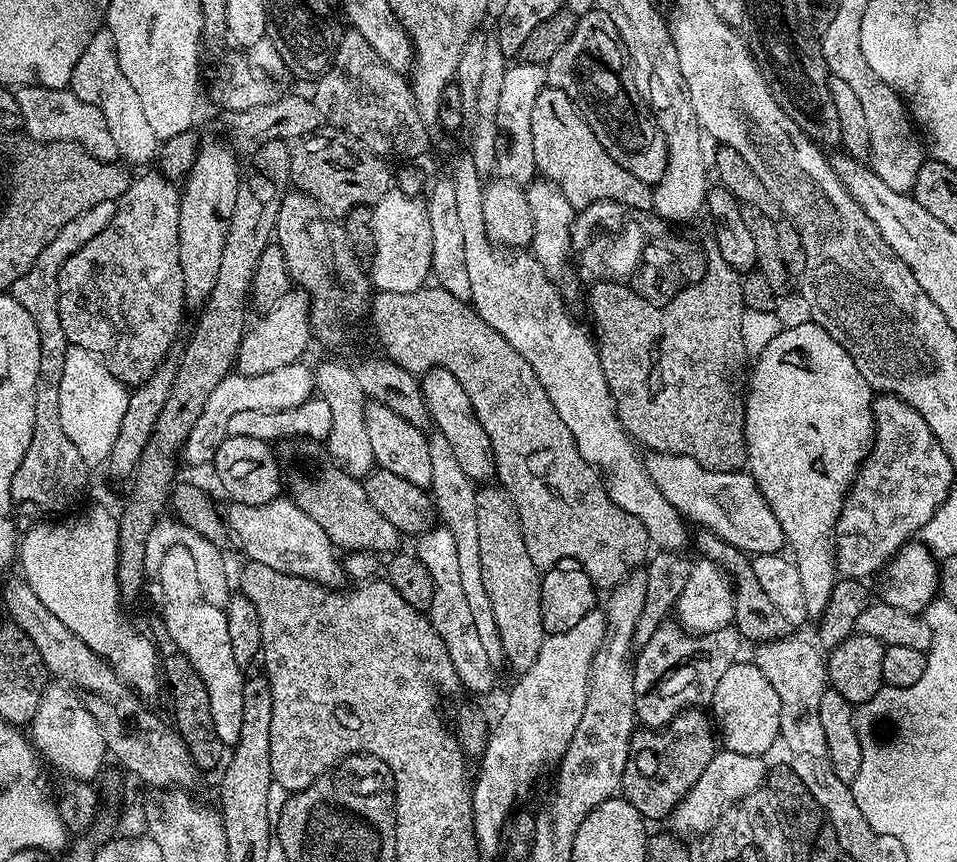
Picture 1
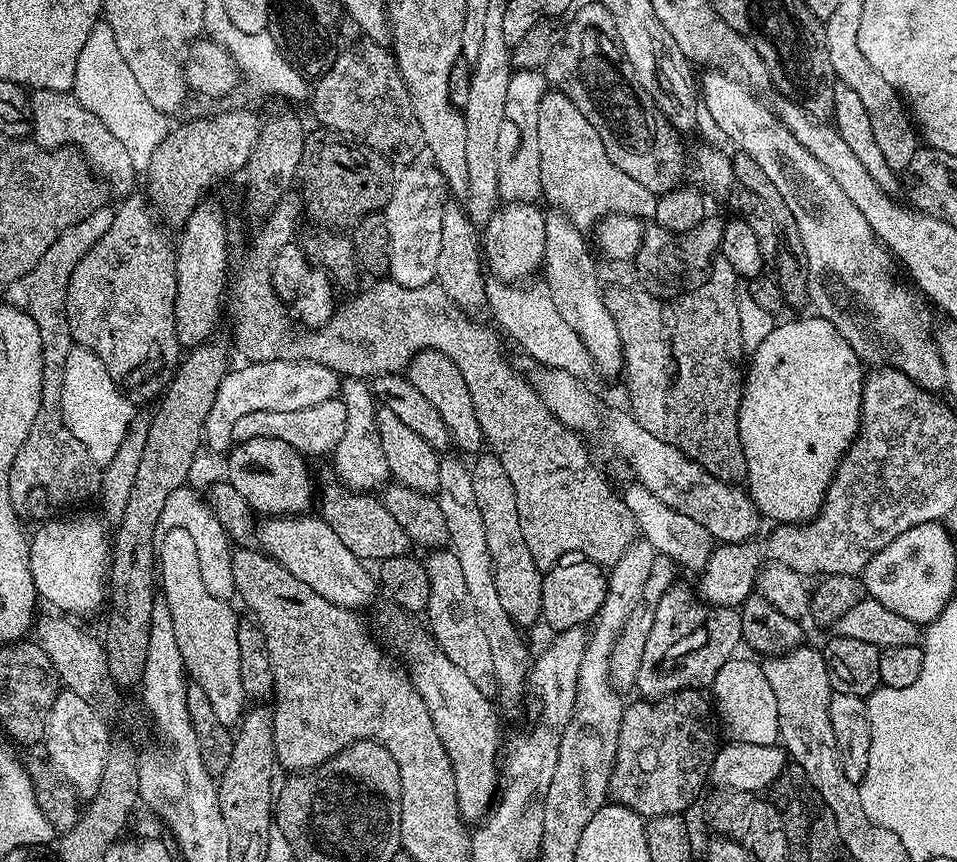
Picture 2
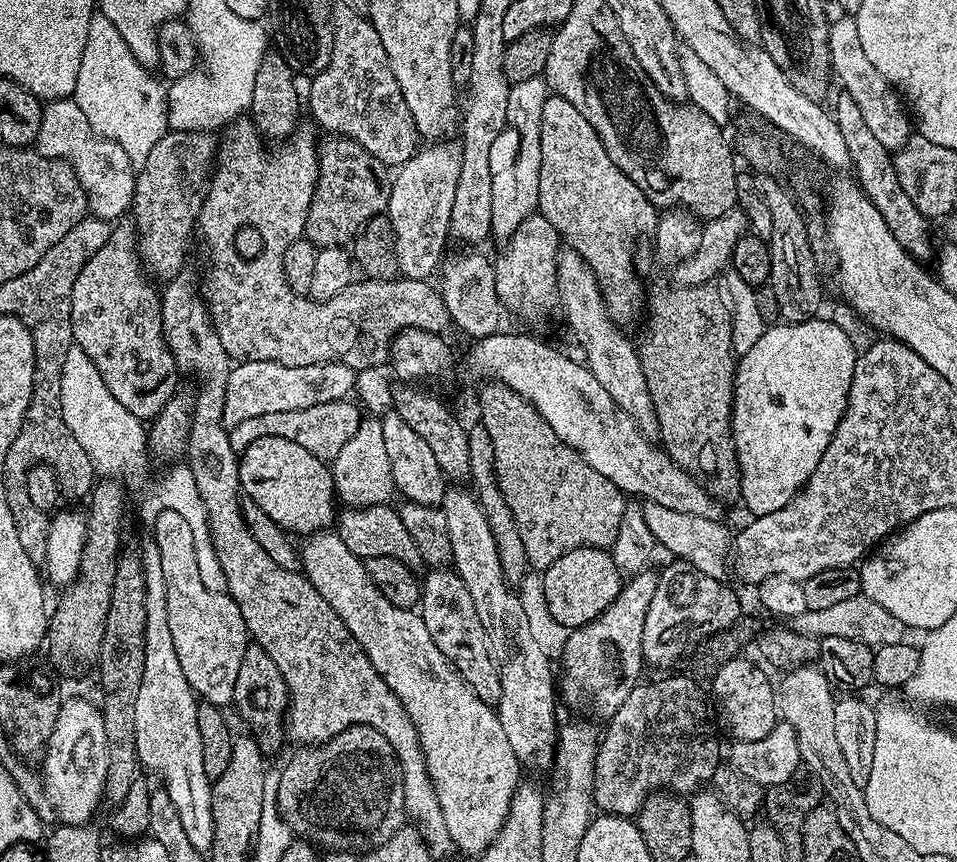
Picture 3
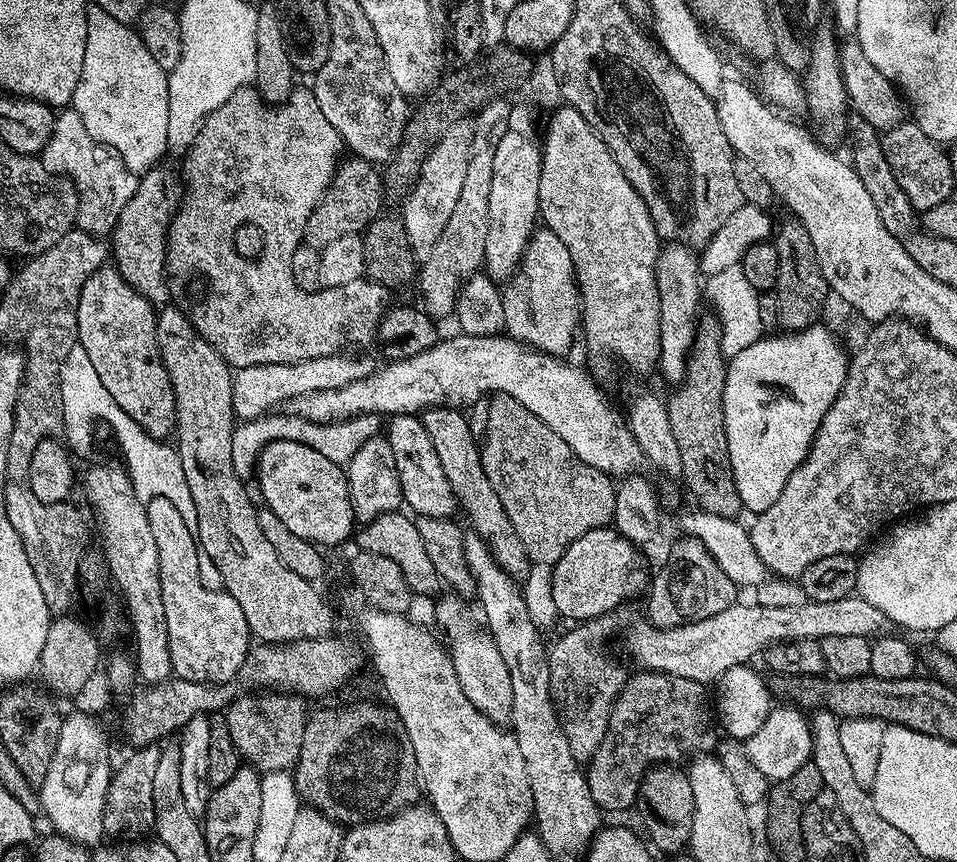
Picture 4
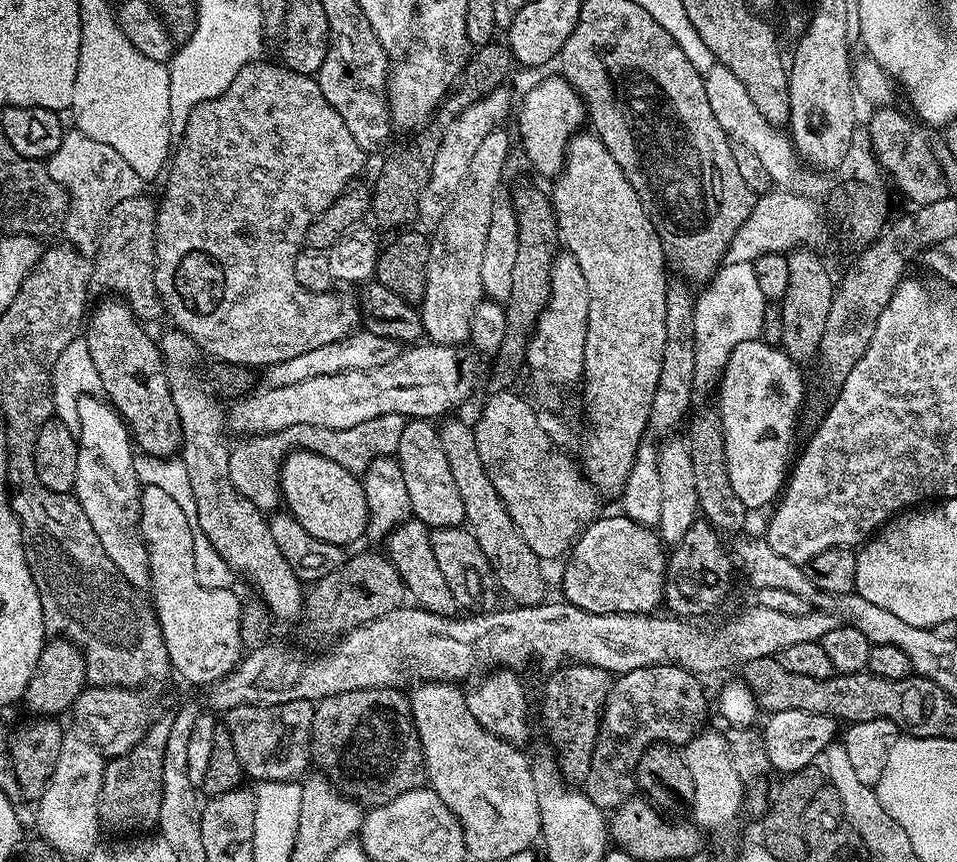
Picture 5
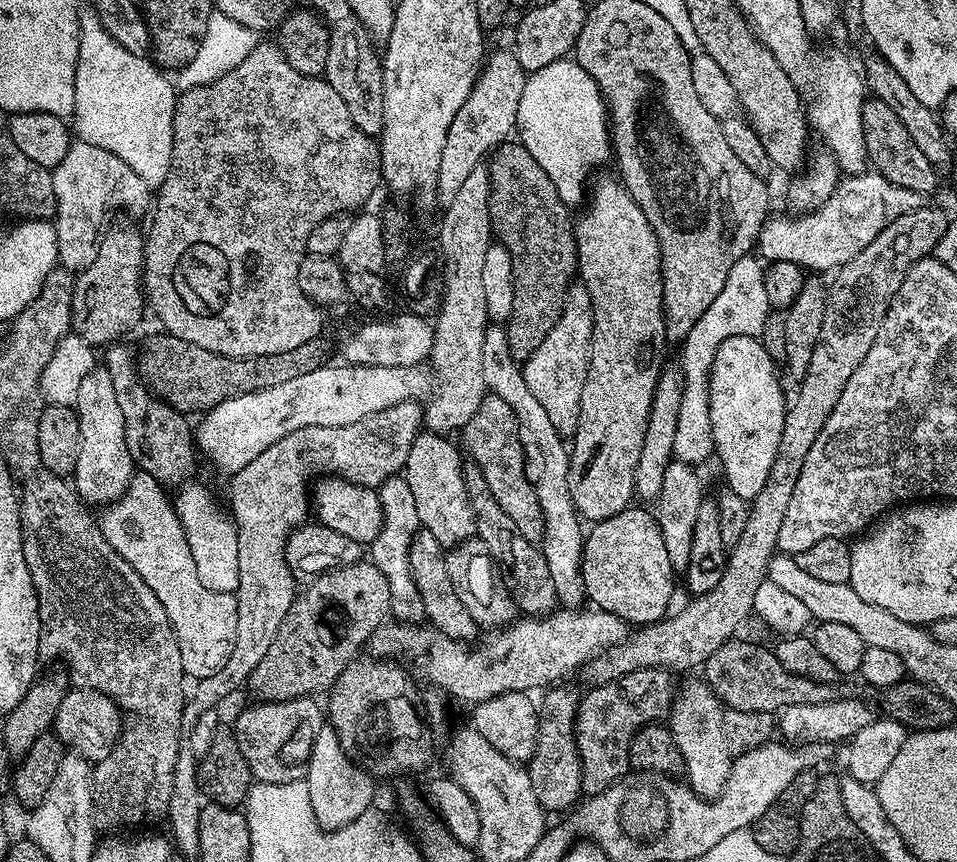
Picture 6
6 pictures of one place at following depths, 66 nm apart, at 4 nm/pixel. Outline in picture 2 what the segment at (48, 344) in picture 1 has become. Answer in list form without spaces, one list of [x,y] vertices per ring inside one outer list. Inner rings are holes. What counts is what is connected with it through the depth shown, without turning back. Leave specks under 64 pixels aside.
[[[105,206],[94,210],[94,214],[86,214],[82,218],[82,222],[67,228],[53,242],[50,250],[46,250],[46,254],[42,254],[38,266],[34,266],[34,270],[30,270],[30,274],[18,278],[18,282],[10,282],[8,287],[7,303],[30,314],[30,318],[34,318],[34,322],[42,334],[42,362],[44,363],[42,398],[40,399],[40,409],[34,418],[36,428],[30,426],[30,432],[40,432],[40,428],[60,428],[60,424],[64,421],[56,420],[56,404],[62,406],[64,363],[70,350],[74,347],[66,314],[66,290],[74,266],[78,266],[78,262],[84,257],[86,250],[90,250],[90,246],[94,246],[94,242],[98,242],[98,238],[102,238],[102,234],[106,234],[106,230],[110,230],[110,222],[114,222],[114,211],[111,207]]]

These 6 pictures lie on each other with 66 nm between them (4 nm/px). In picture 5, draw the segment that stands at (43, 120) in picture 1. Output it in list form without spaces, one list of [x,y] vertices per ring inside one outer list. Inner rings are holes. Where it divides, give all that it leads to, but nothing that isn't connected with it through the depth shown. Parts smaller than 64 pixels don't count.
[[[78,130],[65,131],[62,146],[49,156],[46,167],[50,178],[68,191],[68,217],[64,219],[63,235],[70,242],[82,239],[91,232],[98,222],[99,215],[105,210],[117,206],[123,199],[141,195],[142,181],[134,170],[130,170],[130,162],[114,146],[106,146],[106,142],[94,142],[94,138],[86,138]]]

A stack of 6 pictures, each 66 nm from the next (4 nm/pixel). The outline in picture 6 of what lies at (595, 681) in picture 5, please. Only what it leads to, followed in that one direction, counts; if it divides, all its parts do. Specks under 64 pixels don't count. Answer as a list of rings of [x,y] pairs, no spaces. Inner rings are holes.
[[[560,686],[549,687],[543,693],[544,701],[539,701],[540,725],[536,735],[536,753],[526,764],[534,798],[538,798],[540,807],[548,814],[564,812],[568,807],[571,809],[582,796],[582,766],[576,745],[576,711],[581,693],[572,688],[556,687]]]

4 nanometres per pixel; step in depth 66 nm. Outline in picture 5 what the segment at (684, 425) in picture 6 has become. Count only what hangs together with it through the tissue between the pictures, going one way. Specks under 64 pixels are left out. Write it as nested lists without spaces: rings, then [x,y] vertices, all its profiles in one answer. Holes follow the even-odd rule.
[[[751,262],[725,263],[716,269],[716,275],[703,288],[704,293],[695,297],[694,310],[694,389],[697,393],[708,392],[711,388],[713,391],[734,346],[761,339],[766,307]]]

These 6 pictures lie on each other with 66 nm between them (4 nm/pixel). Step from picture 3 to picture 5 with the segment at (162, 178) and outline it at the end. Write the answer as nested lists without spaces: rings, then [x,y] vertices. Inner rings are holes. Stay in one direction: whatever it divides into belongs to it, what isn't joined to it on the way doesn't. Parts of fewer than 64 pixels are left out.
[[[146,194],[134,198],[123,199],[114,206],[114,218],[110,230],[103,238],[96,256],[93,258],[91,289],[113,294],[124,299],[137,320],[151,324],[163,319],[163,304],[157,294],[154,282],[154,266],[156,265],[156,209],[157,203],[146,197]]]

